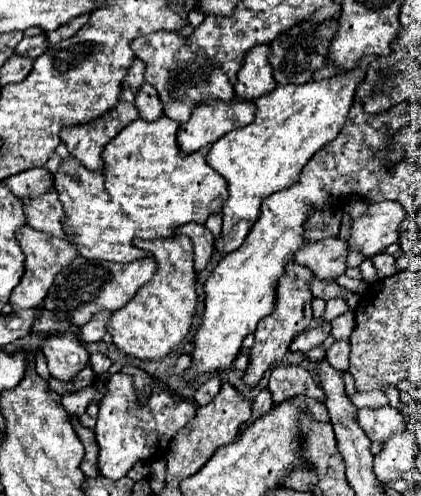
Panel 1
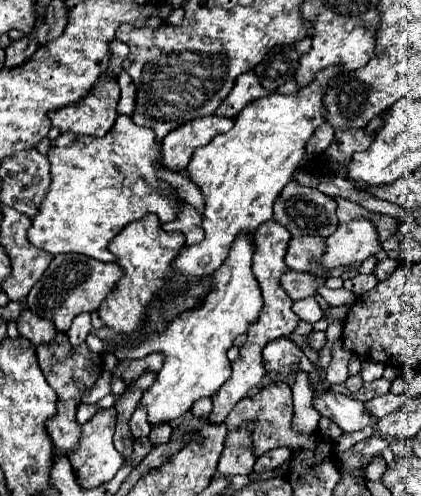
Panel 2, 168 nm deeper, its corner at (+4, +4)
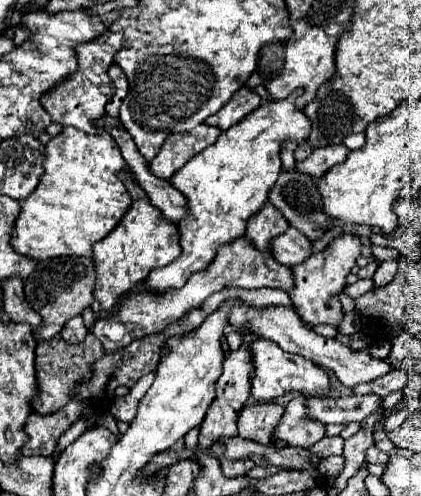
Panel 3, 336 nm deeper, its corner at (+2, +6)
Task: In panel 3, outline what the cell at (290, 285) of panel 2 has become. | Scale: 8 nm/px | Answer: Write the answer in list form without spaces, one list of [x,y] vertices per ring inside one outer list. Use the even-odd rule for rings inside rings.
[[[239,238],[239,242],[231,242],[231,246],[221,246],[217,258],[211,262],[211,266],[203,272],[191,274],[187,284],[183,288],[165,290],[165,292],[151,292],[143,290],[133,296],[125,296],[121,300],[121,306],[117,312],[111,313],[106,318],[99,318],[93,326],[93,334],[102,342],[105,351],[114,352],[129,345],[136,338],[140,339],[149,334],[157,334],[165,330],[171,324],[177,324],[187,312],[193,308],[201,308],[201,304],[215,292],[223,288],[283,288],[289,292],[293,288],[293,272],[275,262],[271,254],[255,250],[245,238]]]

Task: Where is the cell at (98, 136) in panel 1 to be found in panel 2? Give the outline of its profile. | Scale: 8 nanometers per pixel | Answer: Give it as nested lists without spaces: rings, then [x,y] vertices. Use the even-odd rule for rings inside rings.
[[[113,40],[113,44],[109,44],[109,54],[111,54],[111,60],[109,60],[109,68],[101,74],[101,80],[93,86],[93,92],[89,92],[89,96],[85,96],[85,100],[79,100],[77,104],[71,104],[67,108],[59,108],[57,112],[49,112],[49,120],[55,128],[59,128],[61,132],[77,132],[77,134],[89,134],[89,136],[105,136],[115,118],[117,118],[117,102],[119,102],[119,84],[117,84],[117,74],[123,70],[123,60],[127,58],[129,54],[129,46],[119,42],[119,40]]]

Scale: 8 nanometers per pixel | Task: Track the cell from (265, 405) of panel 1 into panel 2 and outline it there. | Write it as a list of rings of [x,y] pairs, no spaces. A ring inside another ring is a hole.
[[[235,430],[227,434],[225,440],[225,450],[219,458],[219,474],[225,476],[237,476],[237,474],[251,474],[255,464],[253,456],[253,444],[251,444],[251,432],[245,430]]]

